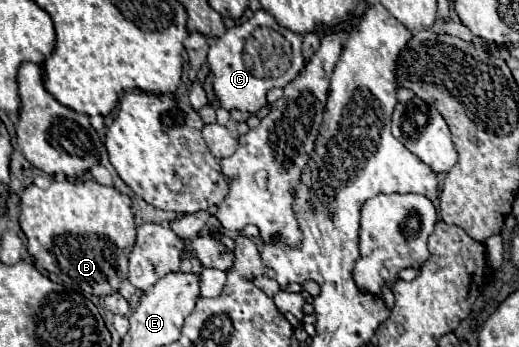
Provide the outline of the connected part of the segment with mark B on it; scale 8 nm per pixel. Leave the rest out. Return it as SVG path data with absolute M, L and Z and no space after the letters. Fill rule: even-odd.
M54 180L46 190L28 186L20 208L20 228L28 236L28 252L40 268L88 296L118 292L122 280L128 278L128 256L136 242L134 214L126 194L92 180Z

